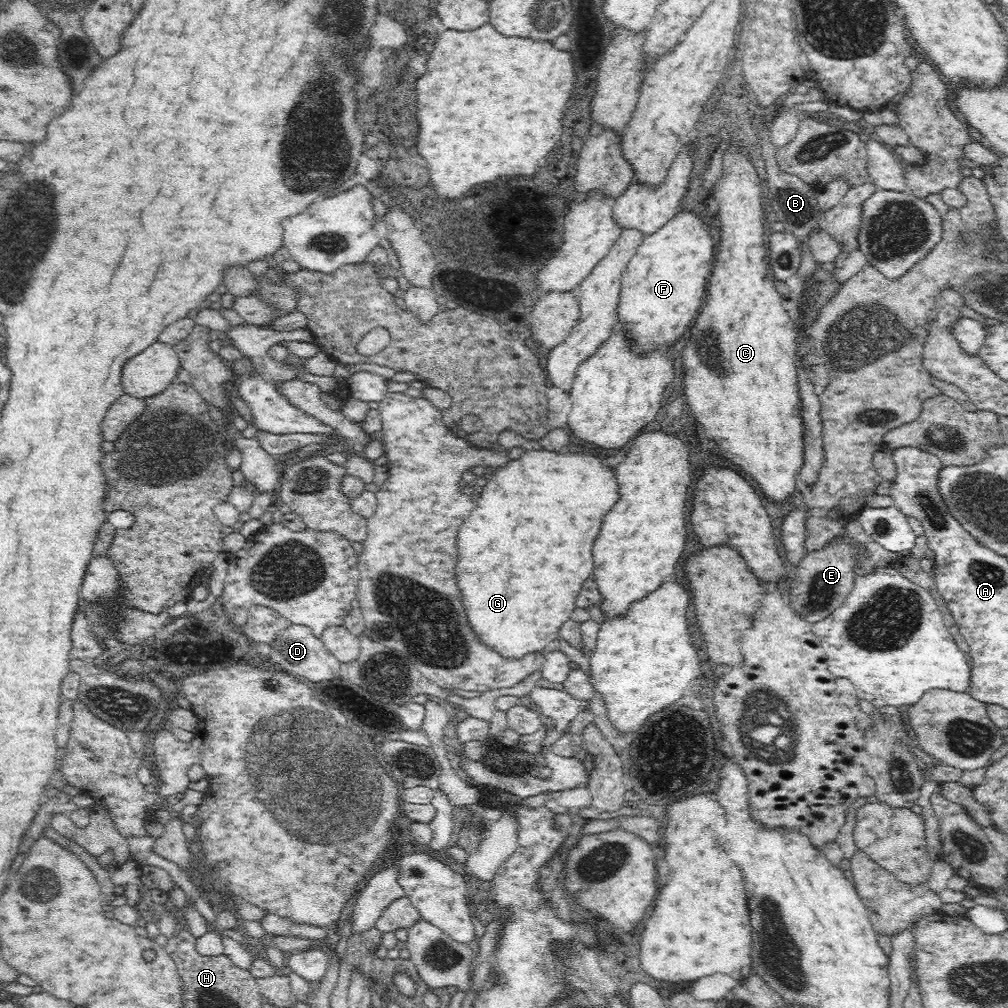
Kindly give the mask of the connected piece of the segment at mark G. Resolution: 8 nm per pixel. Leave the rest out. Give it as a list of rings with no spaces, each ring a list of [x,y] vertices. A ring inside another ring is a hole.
[[[544,449],[524,450],[522,454],[509,458],[508,462],[494,469],[494,472],[487,476],[486,485],[483,486],[482,492],[479,493],[480,498],[476,500],[476,508],[468,513],[468,516],[458,528],[458,546],[460,546],[458,554],[460,556],[458,556],[458,562],[455,566],[458,587],[462,591],[464,610],[473,630],[487,646],[492,646],[503,656],[522,658],[528,652],[542,652],[542,650],[546,650],[546,646],[550,642],[559,640],[558,630],[560,630],[560,624],[574,610],[572,598],[575,600],[576,590],[580,590],[580,582],[588,574],[592,574],[592,546],[594,546],[594,540],[596,540],[596,536],[600,532],[600,522],[602,522],[604,514],[619,499],[619,484],[616,480],[615,468],[606,466],[602,462],[602,458],[598,458],[596,454],[590,454],[590,452],[558,452],[558,450]]]

